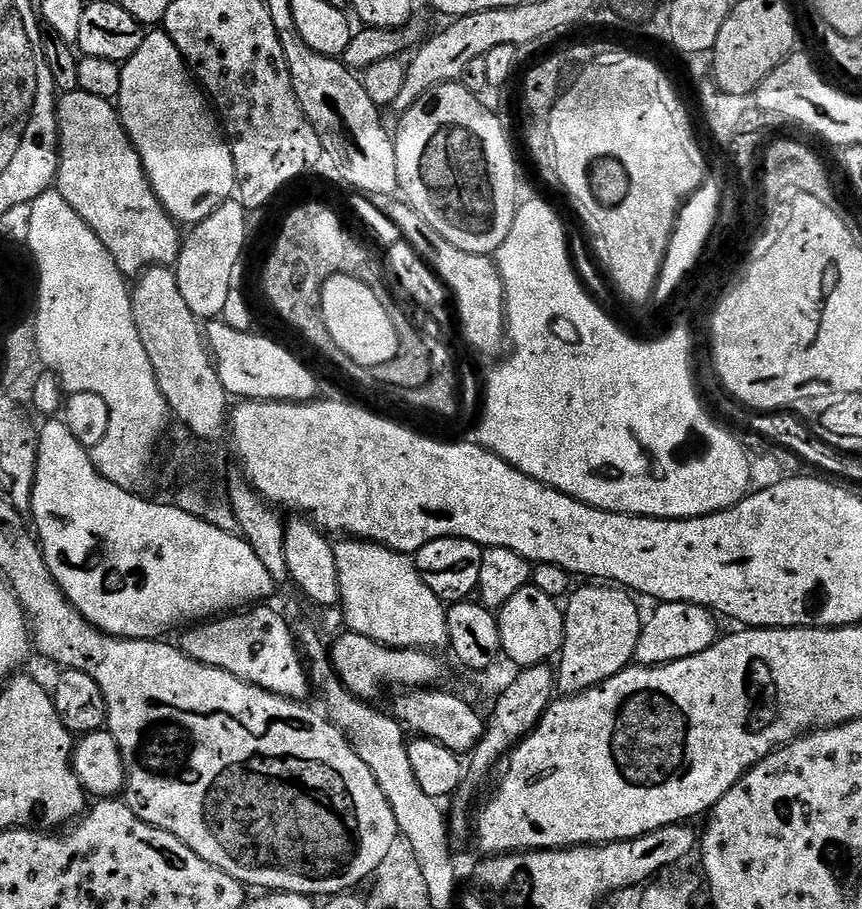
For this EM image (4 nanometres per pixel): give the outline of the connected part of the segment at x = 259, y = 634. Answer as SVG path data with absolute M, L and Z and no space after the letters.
M252 606L235 614L224 614L207 622L197 623L183 633L185 636L178 640L178 647L190 658L206 666L214 666L218 670L226 670L242 682L256 684L262 690L284 696L288 700L307 701L310 677L302 659L301 649L298 647L297 637L294 635L294 628L292 632L291 626L274 609L264 607L268 606Z

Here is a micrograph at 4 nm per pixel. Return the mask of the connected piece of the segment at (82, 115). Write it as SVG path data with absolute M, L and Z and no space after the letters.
M79 90L63 93L56 106L56 121L60 131L60 165L56 171L55 191L60 192L62 198L74 206L78 218L98 234L120 273L125 278L135 278L147 268L175 265L182 245L181 229L156 197L144 172L144 163L140 161L138 150L132 145L113 101L94 98L94 94Z

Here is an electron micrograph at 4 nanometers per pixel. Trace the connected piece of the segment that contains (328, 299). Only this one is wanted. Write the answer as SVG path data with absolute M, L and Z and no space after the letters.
M354 277L351 280L344 278L332 279L332 284L326 285L324 291L324 304L322 306L324 317L326 318L326 326L330 330L330 338L334 338L334 342L344 353L351 358L353 365L361 364L364 370L372 369L379 363L390 362L399 351L398 335L394 330L394 325L390 322L390 315L383 308L382 303L374 296L374 290Z

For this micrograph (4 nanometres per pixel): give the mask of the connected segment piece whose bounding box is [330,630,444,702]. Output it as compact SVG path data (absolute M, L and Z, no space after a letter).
M348 630L345 633L345 636L337 638L336 645L331 645L330 659L340 681L361 700L375 701L375 696L387 684L427 688L441 683L439 680L444 668L436 657L439 655L423 648L387 648L385 644L359 636L357 632Z

